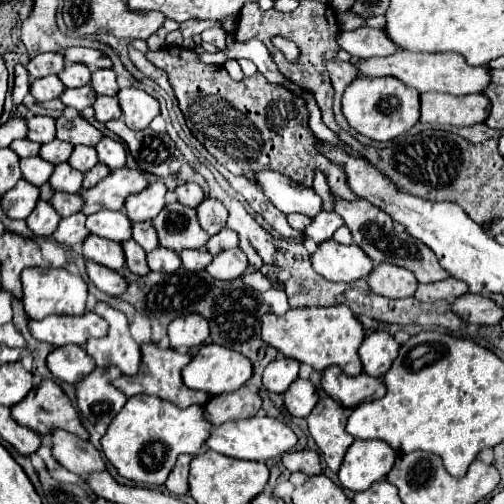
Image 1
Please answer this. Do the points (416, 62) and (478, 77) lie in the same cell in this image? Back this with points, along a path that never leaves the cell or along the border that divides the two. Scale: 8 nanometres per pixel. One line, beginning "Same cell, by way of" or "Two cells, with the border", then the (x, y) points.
Same cell, by way of (444, 70)

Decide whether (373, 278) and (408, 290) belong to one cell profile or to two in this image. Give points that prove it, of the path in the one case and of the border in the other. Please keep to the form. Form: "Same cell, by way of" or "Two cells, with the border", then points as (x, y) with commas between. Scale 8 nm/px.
Same cell, by way of (389, 289)

